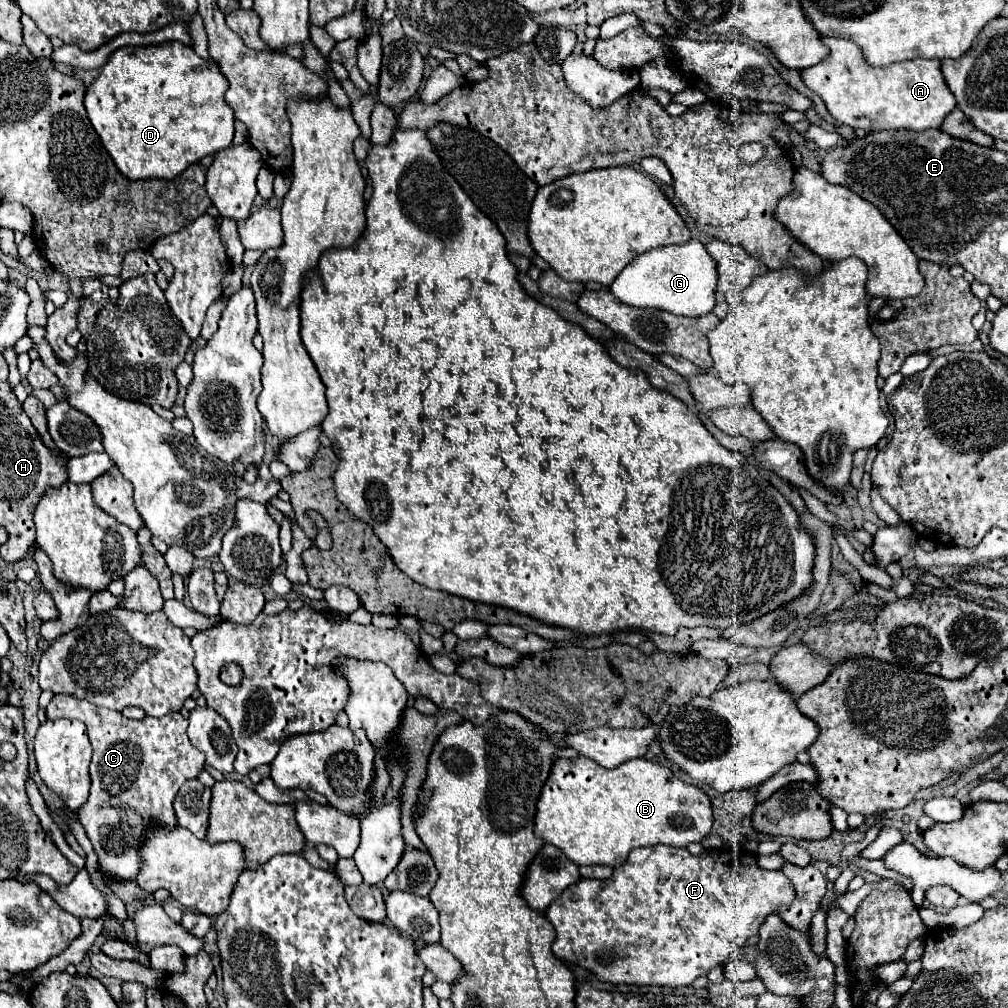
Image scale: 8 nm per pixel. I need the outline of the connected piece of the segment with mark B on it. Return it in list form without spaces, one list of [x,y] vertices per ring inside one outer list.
[[[589,757],[559,759],[551,769],[535,815],[535,835],[545,843],[559,847],[577,865],[609,865],[617,867],[627,861],[629,853],[639,847],[671,845],[687,847],[689,843],[701,843],[711,831],[713,809],[709,797],[695,785],[689,785],[673,775],[671,769],[651,763],[647,759],[631,759],[615,769],[605,769]]]

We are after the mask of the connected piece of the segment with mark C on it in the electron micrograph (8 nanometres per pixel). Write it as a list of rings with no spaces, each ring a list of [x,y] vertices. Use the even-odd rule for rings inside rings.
[[[55,695],[47,707],[47,719],[61,719],[61,717],[83,721],[93,745],[91,795],[87,799],[87,805],[79,809],[79,819],[99,857],[97,873],[101,875],[105,887],[109,887],[111,881],[135,881],[135,873],[139,873],[139,837],[143,837],[143,829],[147,829],[143,821],[151,817],[157,821],[157,825],[163,825],[163,829],[175,829],[177,825],[173,811],[175,795],[187,779],[195,779],[203,771],[205,755],[191,745],[187,737],[189,723],[187,719],[183,719],[181,713],[171,713],[165,717],[145,717],[141,721],[135,721],[123,717],[119,711],[95,707],[87,699],[75,699],[71,695]],[[123,813],[127,813],[129,817],[121,819]]]

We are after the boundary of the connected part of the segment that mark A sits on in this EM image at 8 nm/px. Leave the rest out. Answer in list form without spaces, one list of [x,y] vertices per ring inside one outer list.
[[[823,37],[823,43],[831,49],[829,57],[805,69],[801,77],[805,85],[825,101],[831,117],[841,125],[865,131],[939,129],[947,113],[957,105],[945,83],[939,59],[913,59],[875,69],[863,61],[863,53],[853,41]]]

